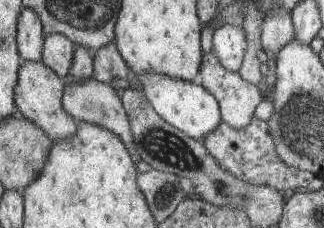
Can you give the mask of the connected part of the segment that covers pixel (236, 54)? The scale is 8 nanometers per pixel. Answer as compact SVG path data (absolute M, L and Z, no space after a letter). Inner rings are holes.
M224 23L215 30L213 50L217 52L222 64L231 71L239 71L243 57L247 53L247 37L239 25Z

